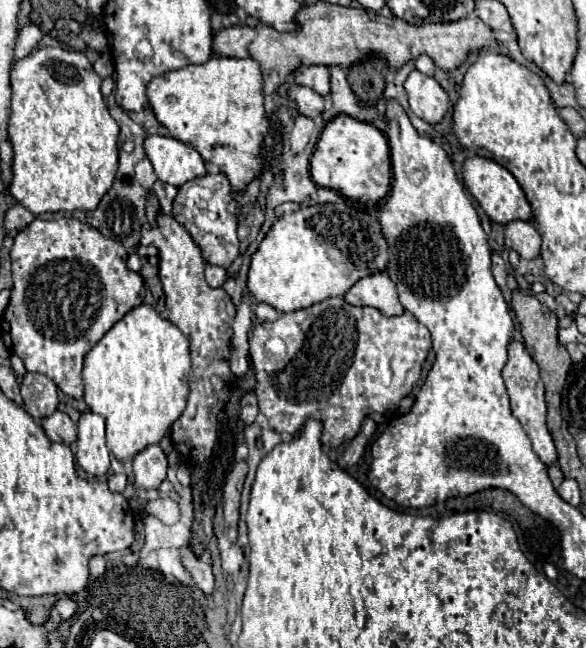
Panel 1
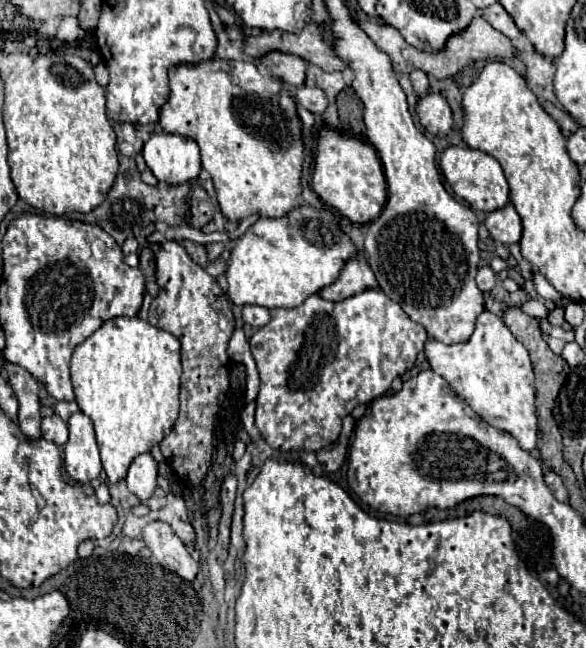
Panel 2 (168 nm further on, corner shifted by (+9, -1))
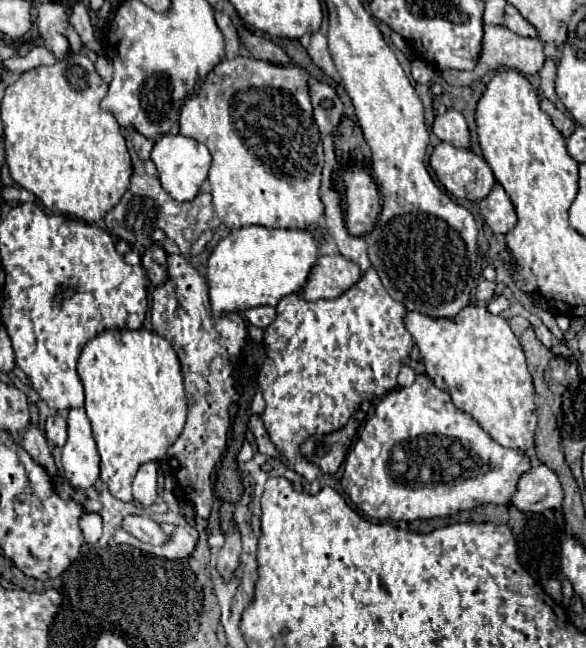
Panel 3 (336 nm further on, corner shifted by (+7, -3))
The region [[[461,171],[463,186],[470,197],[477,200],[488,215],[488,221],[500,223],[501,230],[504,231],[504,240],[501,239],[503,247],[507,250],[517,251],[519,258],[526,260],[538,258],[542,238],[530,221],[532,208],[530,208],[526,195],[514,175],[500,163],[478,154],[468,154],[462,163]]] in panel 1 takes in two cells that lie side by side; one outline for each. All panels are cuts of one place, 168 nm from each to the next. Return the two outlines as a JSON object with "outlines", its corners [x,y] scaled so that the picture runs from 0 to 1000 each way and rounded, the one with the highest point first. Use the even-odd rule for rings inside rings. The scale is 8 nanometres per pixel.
{"outlines":[[[[799,238],[788,252],[787,264],[790,287],[794,287],[802,304],[811,306],[833,332],[833,341],[846,341],[846,344],[853,344],[853,350],[862,350],[869,341],[904,340],[908,321],[904,321],[882,276],[863,258],[846,252],[841,245],[821,242],[816,238]]],[[[904,340],[869,341],[855,355],[860,356],[855,375],[862,384],[882,387],[886,398],[898,401],[922,395],[925,367]]]]}

